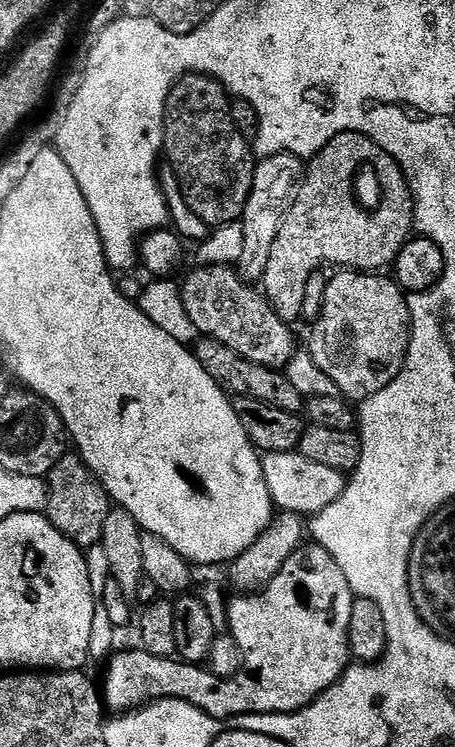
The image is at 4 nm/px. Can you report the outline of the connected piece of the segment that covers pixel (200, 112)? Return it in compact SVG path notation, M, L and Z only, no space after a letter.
M189 74L182 77L170 90L164 107L164 150L166 164L172 167L176 180L180 183L179 195L210 226L223 226L237 223L246 210L250 190L254 186L254 174L258 157L253 145L240 133L236 120L232 117L230 93L223 84L211 76Z

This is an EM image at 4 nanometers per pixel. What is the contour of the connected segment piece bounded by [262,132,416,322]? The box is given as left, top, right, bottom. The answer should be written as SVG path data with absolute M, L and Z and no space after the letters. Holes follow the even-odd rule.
M338 134L307 161L304 182L270 249L262 292L281 319L295 322L304 310L306 282L325 267L323 264L337 264L340 268L347 264L352 268L395 265L396 255L413 235L415 223L412 191L398 162L362 134ZM368 163L372 163L375 179L381 182L381 200L375 205L373 216L356 201L356 175Z

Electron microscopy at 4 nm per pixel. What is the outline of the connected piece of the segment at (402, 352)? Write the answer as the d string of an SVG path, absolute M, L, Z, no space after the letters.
M340 272L329 279L324 305L316 329L306 344L306 351L318 362L318 367L338 386L340 396L349 402L359 402L386 390L402 370L412 337L412 319L408 313L408 296L395 279L384 276L363 276L360 272Z

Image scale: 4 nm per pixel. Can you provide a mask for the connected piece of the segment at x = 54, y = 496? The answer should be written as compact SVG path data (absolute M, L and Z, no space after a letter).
M66 454L48 473L46 483L46 515L50 523L81 550L97 547L102 538L102 526L106 526L106 514L110 507L108 491L101 486L100 479L86 467L79 455Z

